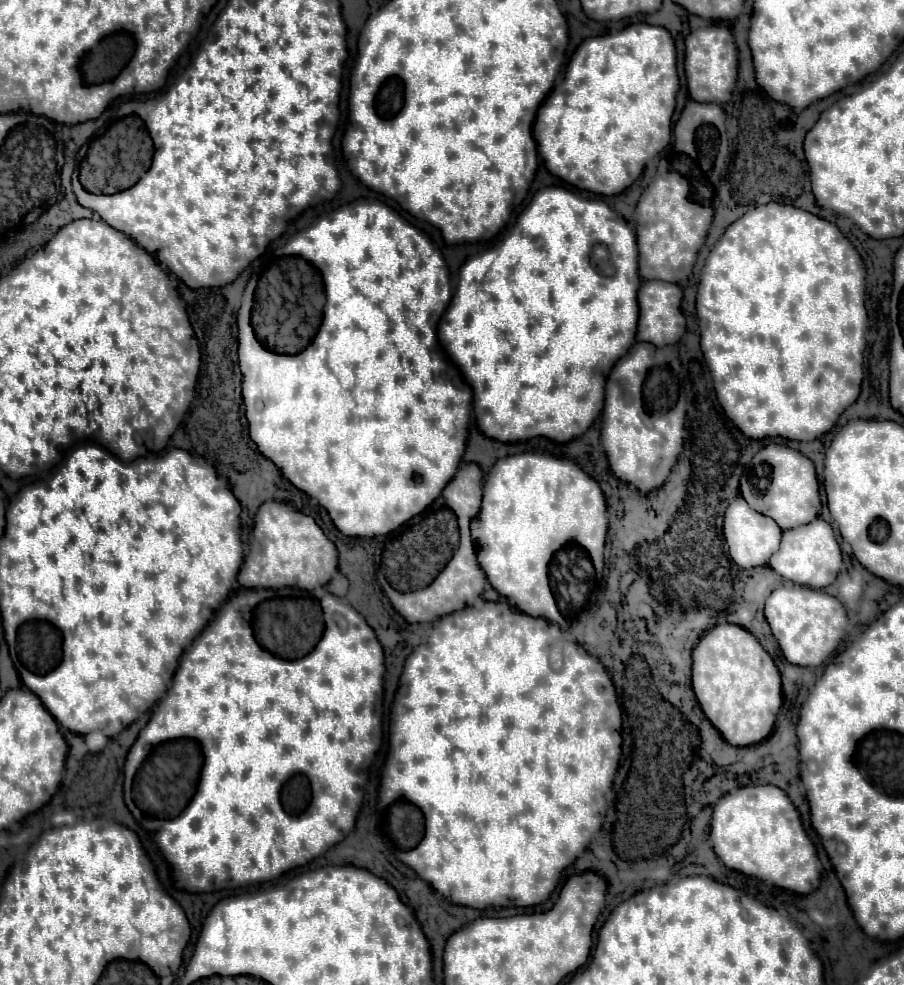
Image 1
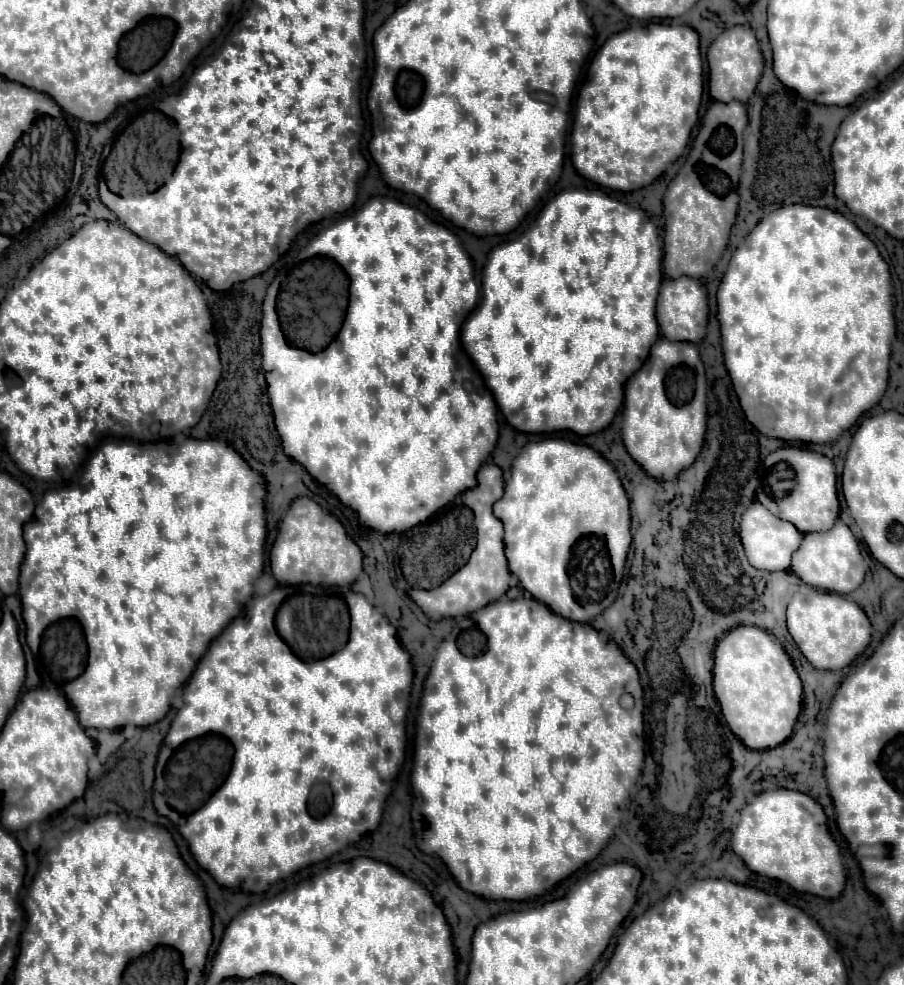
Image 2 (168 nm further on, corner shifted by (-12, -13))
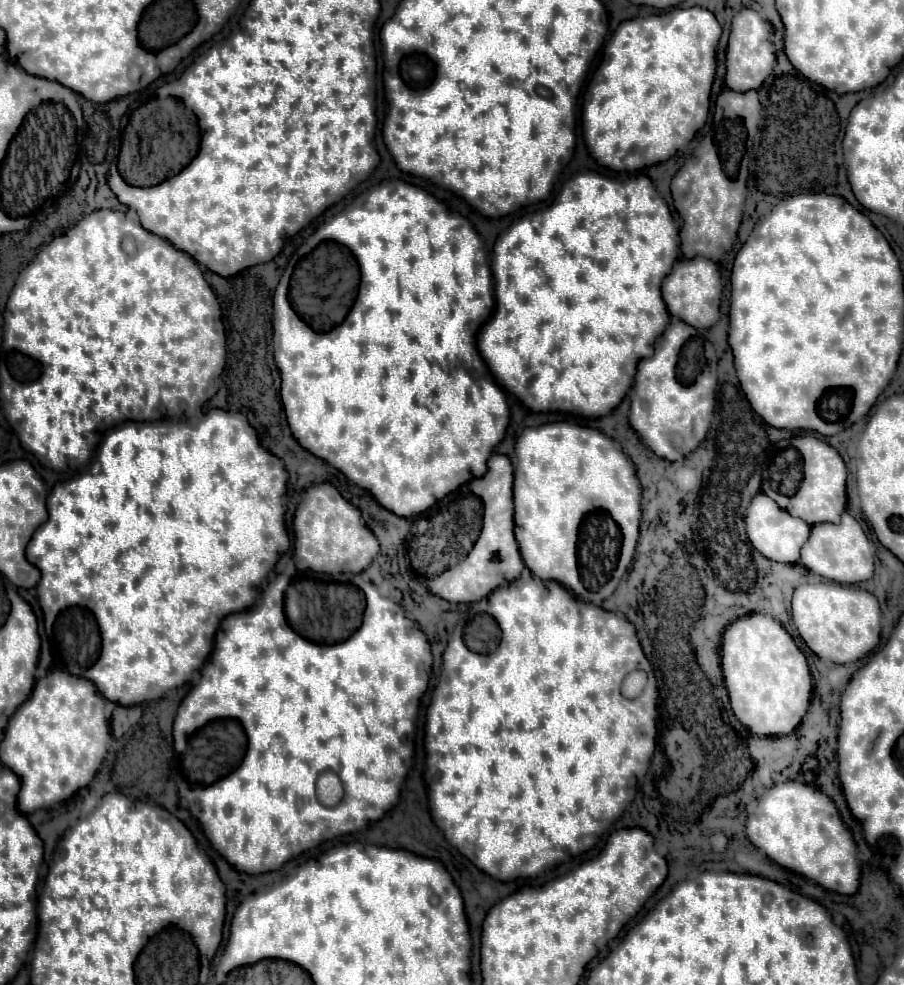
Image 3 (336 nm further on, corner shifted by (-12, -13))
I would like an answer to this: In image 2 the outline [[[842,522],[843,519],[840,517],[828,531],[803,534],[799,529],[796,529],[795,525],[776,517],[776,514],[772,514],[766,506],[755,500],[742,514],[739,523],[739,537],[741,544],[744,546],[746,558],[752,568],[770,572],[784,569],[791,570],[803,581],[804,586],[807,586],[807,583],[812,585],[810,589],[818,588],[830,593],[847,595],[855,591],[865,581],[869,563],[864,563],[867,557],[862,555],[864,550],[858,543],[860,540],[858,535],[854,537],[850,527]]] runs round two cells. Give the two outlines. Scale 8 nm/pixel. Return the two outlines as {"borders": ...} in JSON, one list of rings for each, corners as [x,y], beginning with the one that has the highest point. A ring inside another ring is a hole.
{"borders":[[[[755,500],[742,514],[739,537],[752,568],[776,572],[791,570],[792,555],[800,548],[804,534],[795,525],[776,517],[776,514],[772,514],[766,506]]],[[[842,517],[838,518],[828,531],[804,534],[800,548],[792,555],[791,571],[797,575],[803,585],[812,585],[810,589],[818,588],[830,593],[847,595],[855,591],[865,581],[869,563],[862,555],[862,547],[858,535],[854,537],[850,527],[844,525]]]]}

